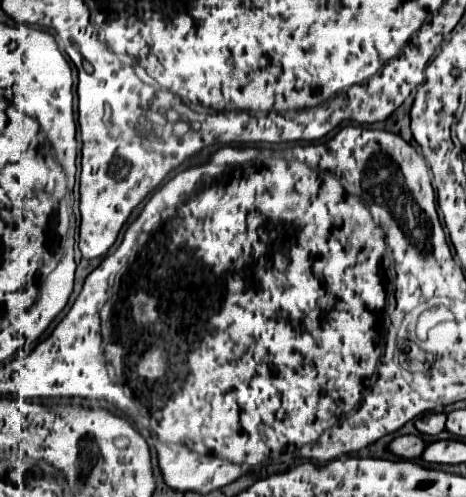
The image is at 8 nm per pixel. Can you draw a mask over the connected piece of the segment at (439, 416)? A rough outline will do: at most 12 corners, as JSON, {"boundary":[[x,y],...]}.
{"boundary":[[426,413],[416,419],[422,435],[438,435],[446,413]]}

